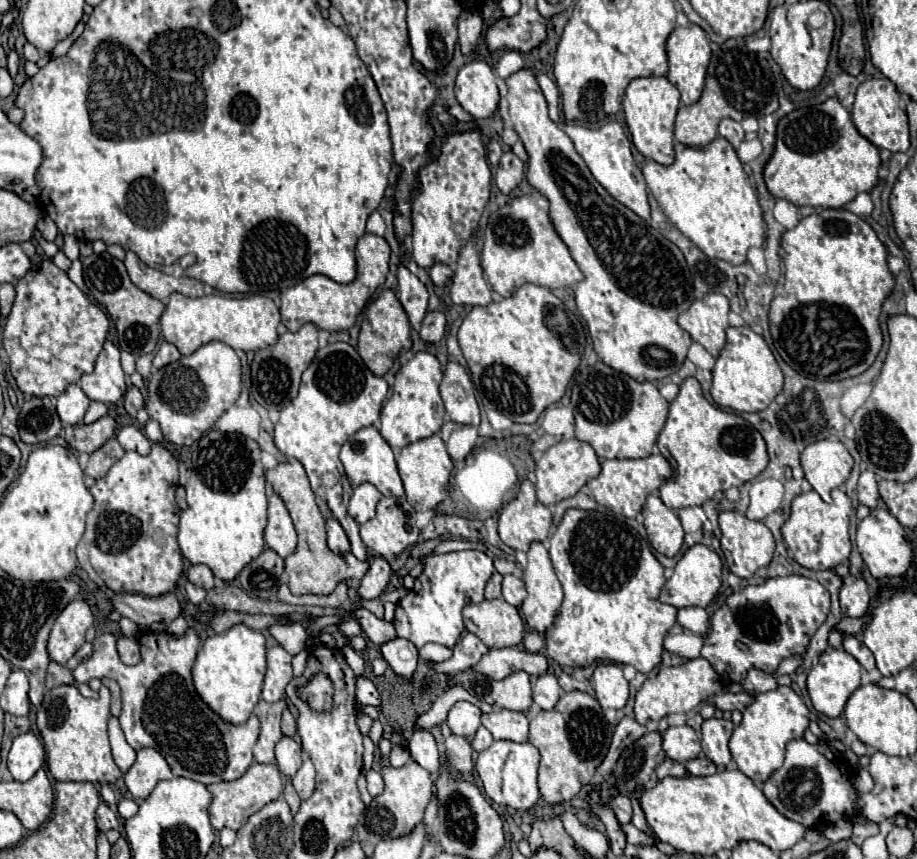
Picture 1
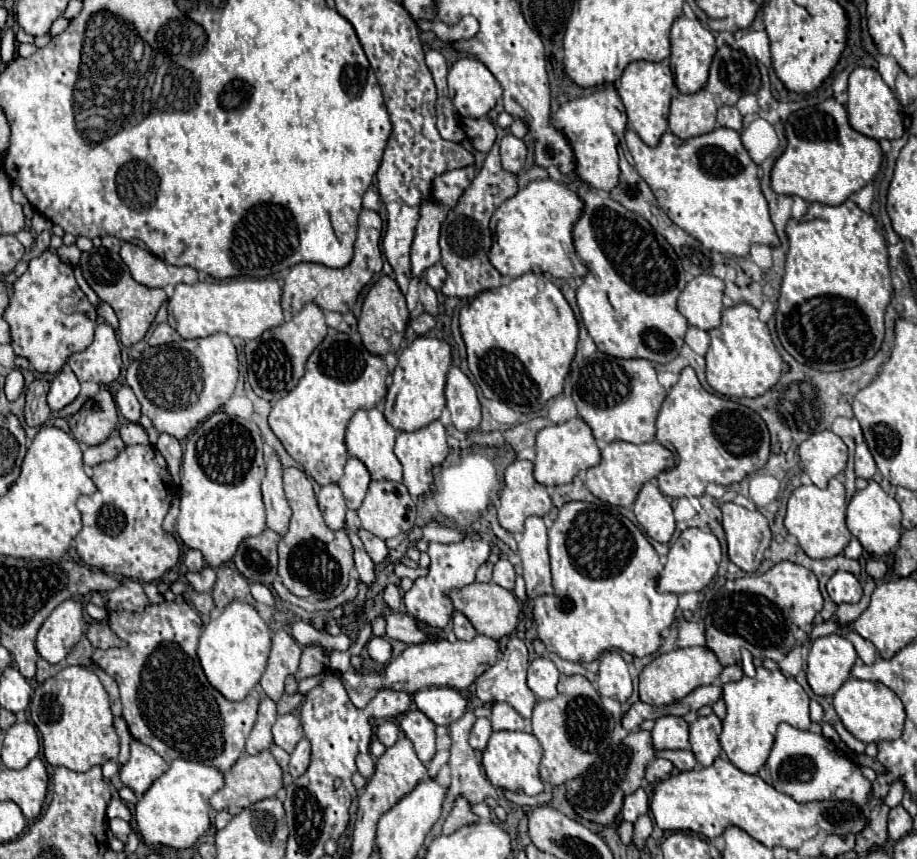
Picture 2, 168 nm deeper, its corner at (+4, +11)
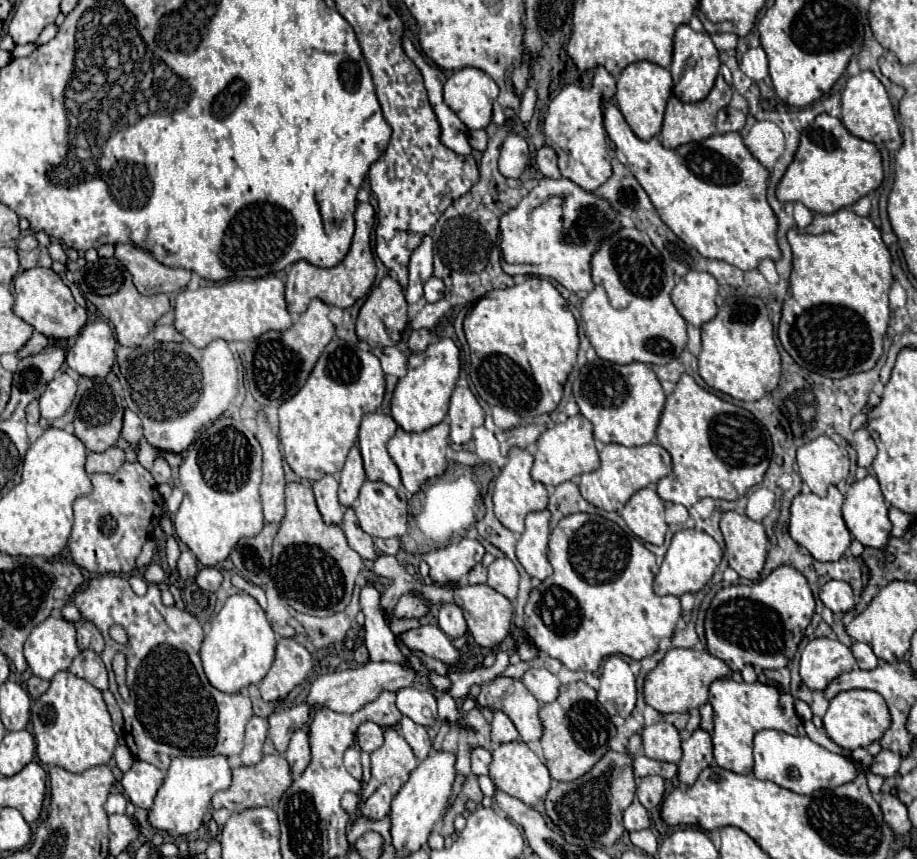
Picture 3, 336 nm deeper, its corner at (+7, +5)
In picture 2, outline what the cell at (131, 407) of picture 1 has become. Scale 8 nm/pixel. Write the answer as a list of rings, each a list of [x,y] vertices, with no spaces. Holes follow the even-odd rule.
[[[123,385],[117,395],[115,395],[115,401],[117,401],[117,407],[119,407],[119,413],[123,415],[125,421],[131,421],[131,423],[139,423],[139,417],[141,417],[141,405],[135,397],[135,393],[131,391],[129,385]]]

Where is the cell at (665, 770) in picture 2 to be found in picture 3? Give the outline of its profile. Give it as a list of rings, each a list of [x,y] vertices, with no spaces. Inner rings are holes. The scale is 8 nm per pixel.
[[[650,775],[650,777],[640,779],[636,797],[646,809],[658,807],[662,803],[662,797],[664,797],[664,779],[660,779],[658,775]]]

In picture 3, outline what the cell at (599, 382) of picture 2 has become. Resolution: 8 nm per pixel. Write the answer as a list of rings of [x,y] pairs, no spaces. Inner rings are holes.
[[[602,361],[586,363],[572,385],[572,393],[580,413],[592,423],[594,439],[602,443],[620,443],[624,447],[648,445],[656,439],[656,427],[666,393],[648,365],[610,365]]]

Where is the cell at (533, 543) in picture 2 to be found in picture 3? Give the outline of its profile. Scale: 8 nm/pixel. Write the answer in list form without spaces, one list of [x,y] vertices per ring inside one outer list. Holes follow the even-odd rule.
[[[536,511],[526,517],[526,531],[520,535],[516,545],[516,557],[532,579],[544,581],[552,575],[548,561],[548,535],[550,535],[550,511]]]

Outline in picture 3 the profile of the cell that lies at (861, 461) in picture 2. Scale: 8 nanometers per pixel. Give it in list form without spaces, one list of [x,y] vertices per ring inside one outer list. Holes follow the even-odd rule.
[[[864,425],[854,433],[854,449],[858,453],[858,465],[864,469],[870,469],[872,461],[876,457],[876,445]]]

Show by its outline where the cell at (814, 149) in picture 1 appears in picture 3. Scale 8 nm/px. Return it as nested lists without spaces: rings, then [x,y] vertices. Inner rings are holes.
[[[820,113],[814,123],[802,131],[794,161],[776,187],[778,201],[800,201],[814,213],[836,213],[842,207],[854,205],[882,183],[882,157],[874,143],[848,133],[840,119]]]

